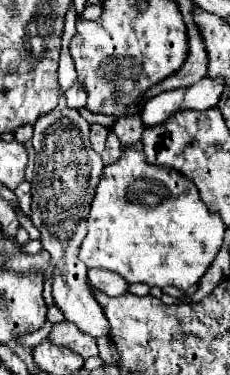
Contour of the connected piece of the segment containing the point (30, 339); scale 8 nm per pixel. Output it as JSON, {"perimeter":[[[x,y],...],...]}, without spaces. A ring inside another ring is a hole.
{"perimeter":[[[46,322],[41,330],[26,334],[16,339],[18,344],[25,345],[30,348],[34,348],[40,344],[51,331],[53,324],[51,322]]]}

